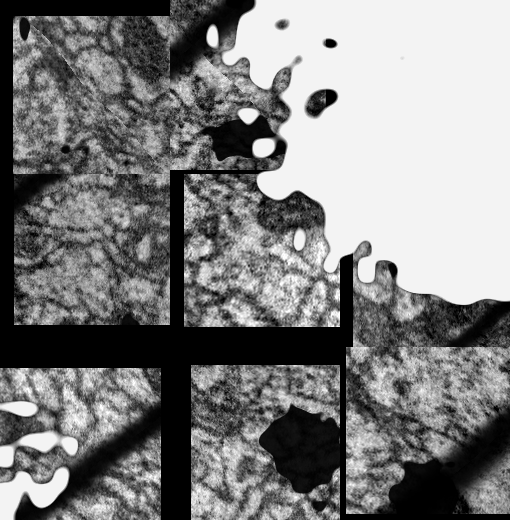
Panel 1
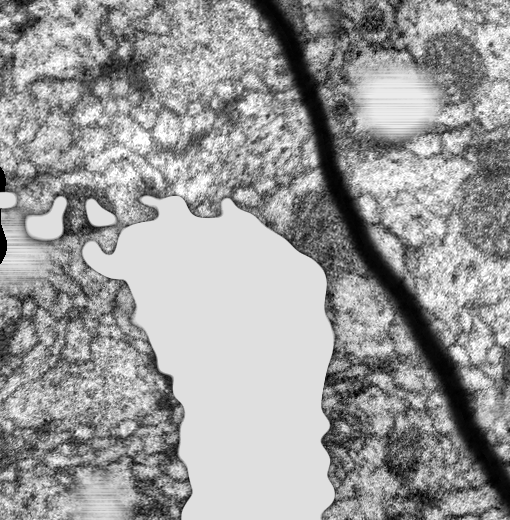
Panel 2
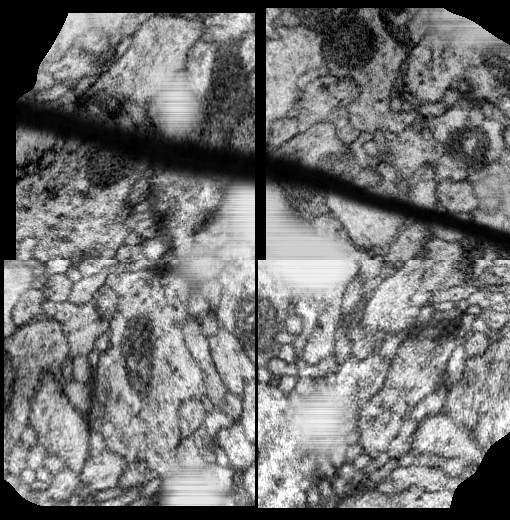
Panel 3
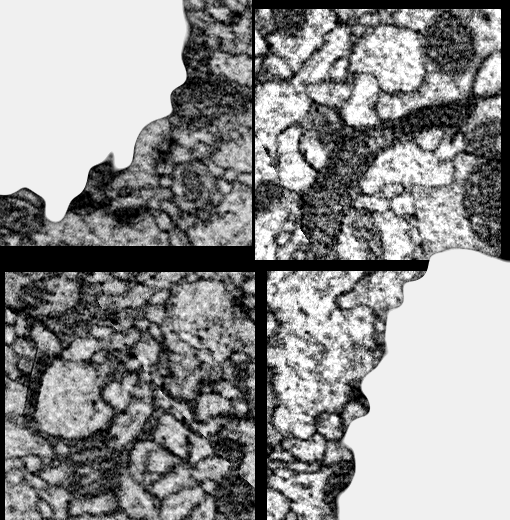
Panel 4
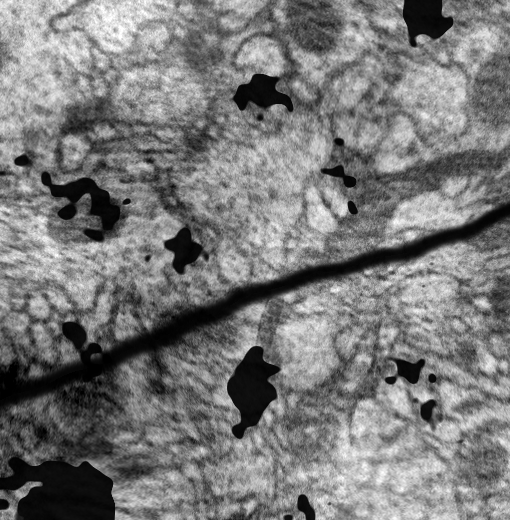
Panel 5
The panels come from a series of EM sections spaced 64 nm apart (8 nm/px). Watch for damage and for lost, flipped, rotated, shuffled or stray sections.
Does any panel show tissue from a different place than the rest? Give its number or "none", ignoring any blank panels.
none

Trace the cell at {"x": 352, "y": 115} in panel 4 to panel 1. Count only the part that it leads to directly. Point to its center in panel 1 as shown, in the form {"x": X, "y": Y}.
{"x": 409, "y": 302}

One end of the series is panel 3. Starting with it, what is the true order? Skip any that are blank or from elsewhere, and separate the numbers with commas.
3, 2, 1, 5, 4

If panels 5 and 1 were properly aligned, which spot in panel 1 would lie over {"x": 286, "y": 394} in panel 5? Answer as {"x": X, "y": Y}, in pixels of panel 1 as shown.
{"x": 132, "y": 207}

